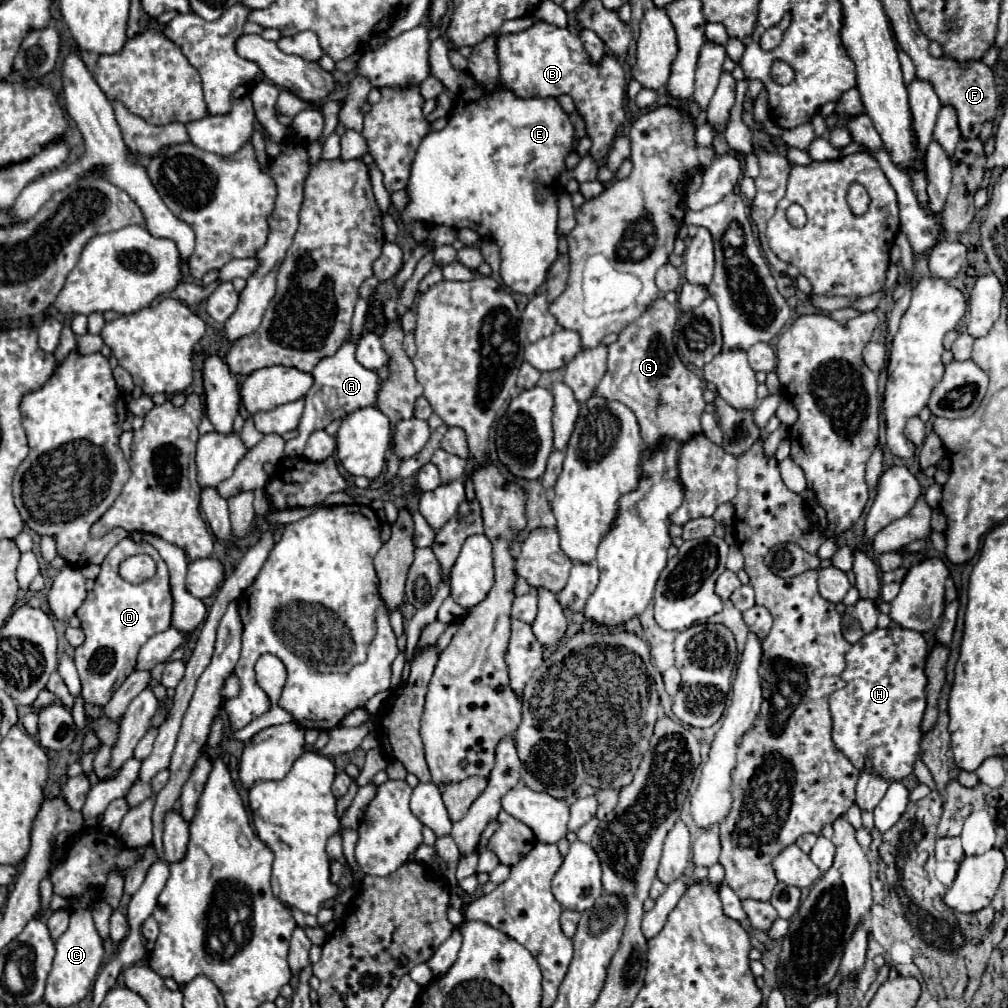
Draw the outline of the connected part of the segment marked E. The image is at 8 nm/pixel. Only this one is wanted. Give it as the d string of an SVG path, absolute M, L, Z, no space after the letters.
M482 85L466 89L462 91L448 125L442 131L430 131L422 139L406 185L408 203L398 211L398 217L406 227L418 221L426 227L446 225L456 231L464 227L474 229L482 239L488 237L498 243L504 285L522 295L536 293L546 279L548 267L558 257L558 175L566 169L564 157L576 143L574 127L556 99L520 99L502 87L494 93L488 93Z

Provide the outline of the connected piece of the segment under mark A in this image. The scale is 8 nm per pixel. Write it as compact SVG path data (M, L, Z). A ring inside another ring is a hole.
M360 299L356 303L356 311L354 311L354 319L352 319L352 337L336 351L336 355L322 359L316 369L312 371L314 383L310 387L310 391L306 393L304 401L304 415L300 419L298 425L298 437L286 441L286 449L284 449L284 457L300 457L304 451L304 445L308 441L308 437L316 431L316 429L324 429L326 425L330 425L334 419L340 419L360 407L374 407L378 401L378 391L380 391L380 379L376 371L370 371L366 367L362 367L356 357L356 339L362 335L364 331L364 321L366 321L366 311L368 311L370 299Z

